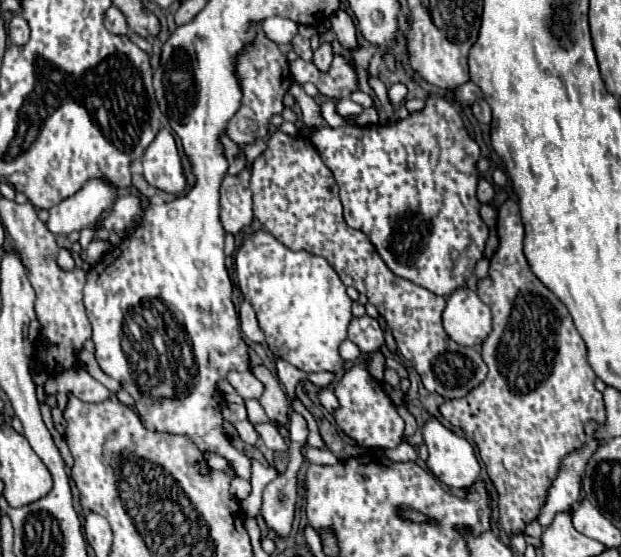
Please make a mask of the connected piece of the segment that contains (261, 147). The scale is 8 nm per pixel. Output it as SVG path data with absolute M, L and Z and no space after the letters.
M257 140L255 144L251 144L251 146L245 146L245 158L247 158L247 168L251 168L251 164L255 162L255 158L259 158L263 152L265 152L265 148L267 148L267 144L265 144L265 140Z

